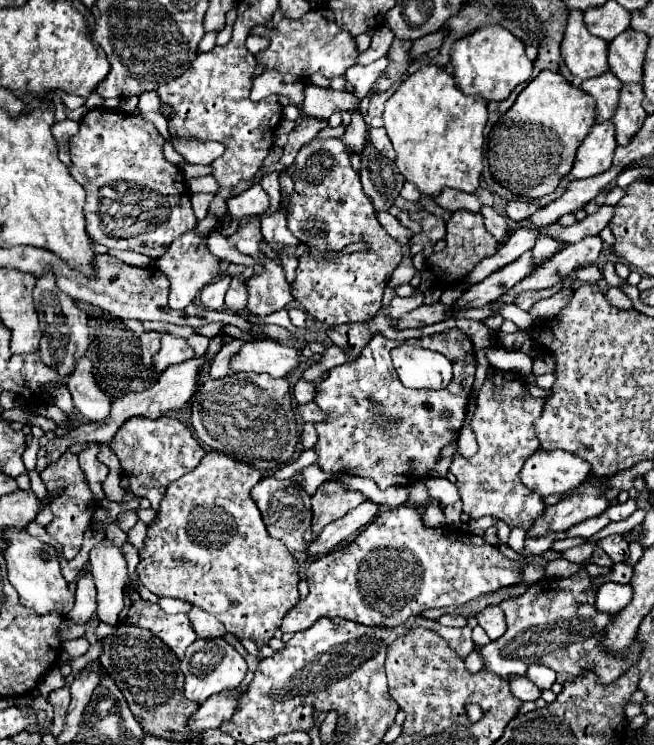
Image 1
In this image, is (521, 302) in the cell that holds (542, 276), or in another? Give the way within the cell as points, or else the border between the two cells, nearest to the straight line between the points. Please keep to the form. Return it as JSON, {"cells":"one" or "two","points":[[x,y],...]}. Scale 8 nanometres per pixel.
{"cells":"two","points":[[514,303],[515,299],[519,296],[519,293],[522,293],[523,291],[548,289],[549,287],[554,287],[557,283],[563,282]]}

